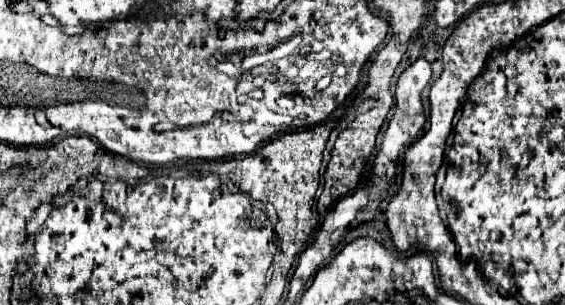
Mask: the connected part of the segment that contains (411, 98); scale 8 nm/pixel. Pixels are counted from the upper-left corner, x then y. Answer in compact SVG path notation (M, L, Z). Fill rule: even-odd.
M417 59L411 67L407 67L399 81L397 81L397 89L395 89L395 99L397 99L397 109L395 109L395 115L393 119L389 121L389 127L383 135L383 141L381 141L381 153L375 155L375 161L371 165L371 173L379 173L379 175L394 176L397 164L399 163L399 154L403 149L403 143L413 143L419 135L419 131L423 129L425 125L425 113L423 103L421 103L421 91L425 89L425 85L429 83L431 79L431 67L425 59Z

